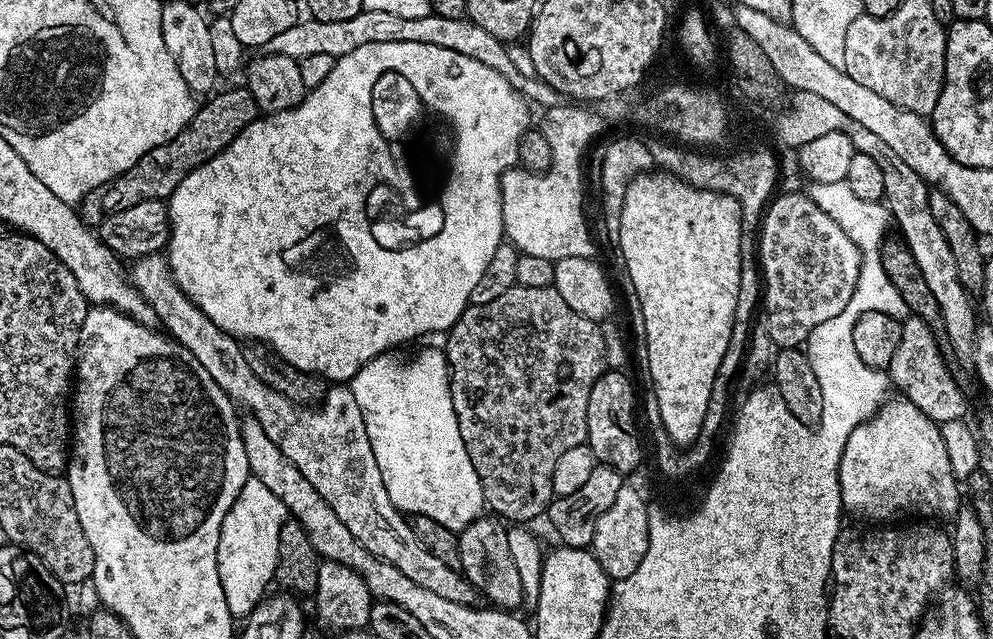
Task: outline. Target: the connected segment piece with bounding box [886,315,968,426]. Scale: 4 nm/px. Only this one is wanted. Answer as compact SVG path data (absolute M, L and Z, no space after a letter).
M909 315L902 323L902 338L898 342L898 350L894 350L894 358L890 358L890 366L886 375L893 385L901 388L903 395L914 402L927 417L943 426L946 422L965 419L968 402L955 378L953 369L945 365L939 353L934 333L922 322L920 316Z

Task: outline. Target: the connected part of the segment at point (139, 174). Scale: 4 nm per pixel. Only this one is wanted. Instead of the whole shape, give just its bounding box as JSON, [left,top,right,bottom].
[78,87,258,226]

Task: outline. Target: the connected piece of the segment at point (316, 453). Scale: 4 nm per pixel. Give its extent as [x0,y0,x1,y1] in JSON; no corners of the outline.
[131,255,477,605]

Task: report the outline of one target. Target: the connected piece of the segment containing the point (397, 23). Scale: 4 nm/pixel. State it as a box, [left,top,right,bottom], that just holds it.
[271,10,558,109]

